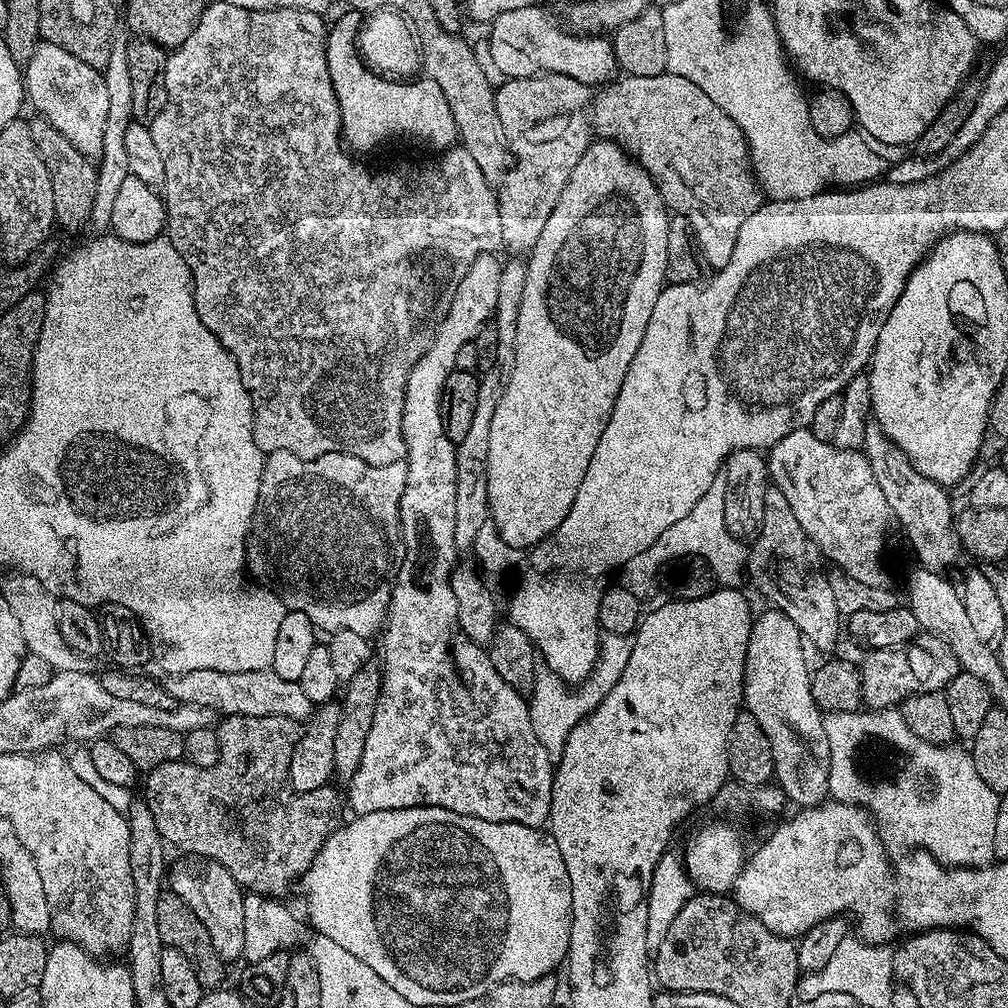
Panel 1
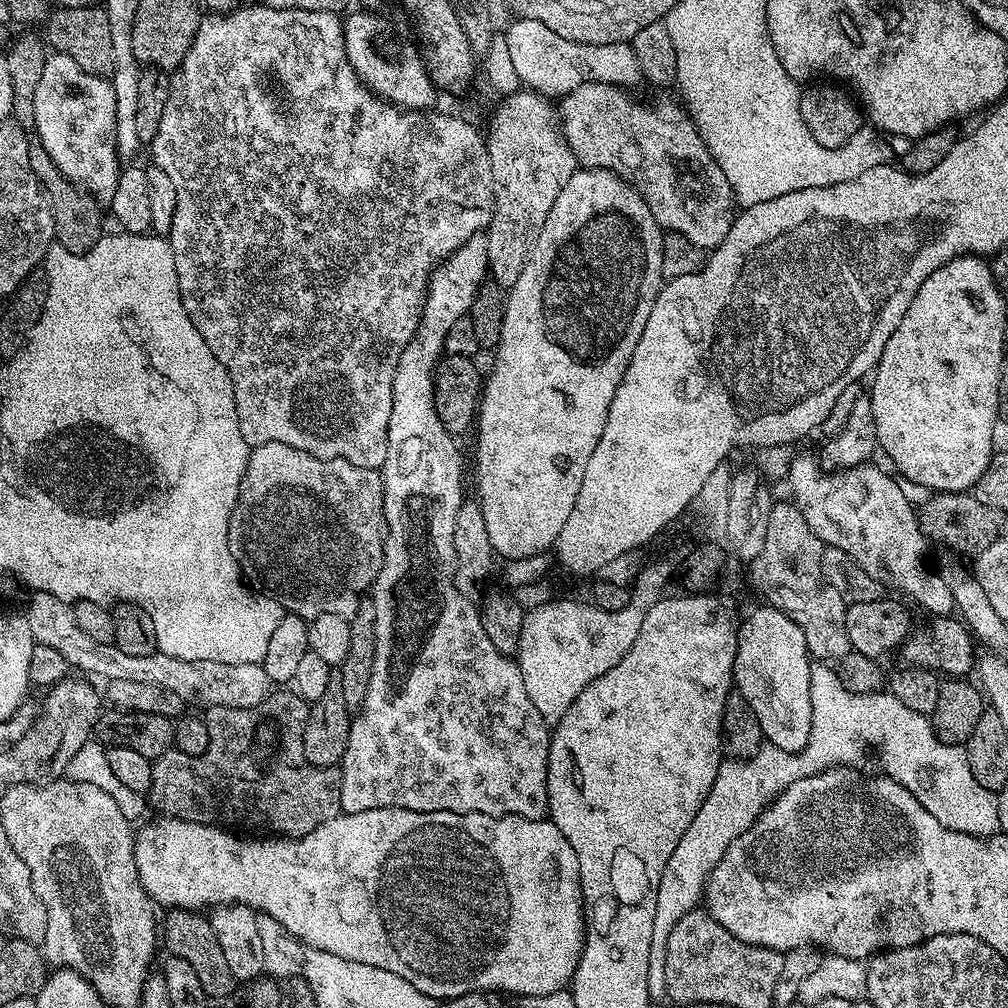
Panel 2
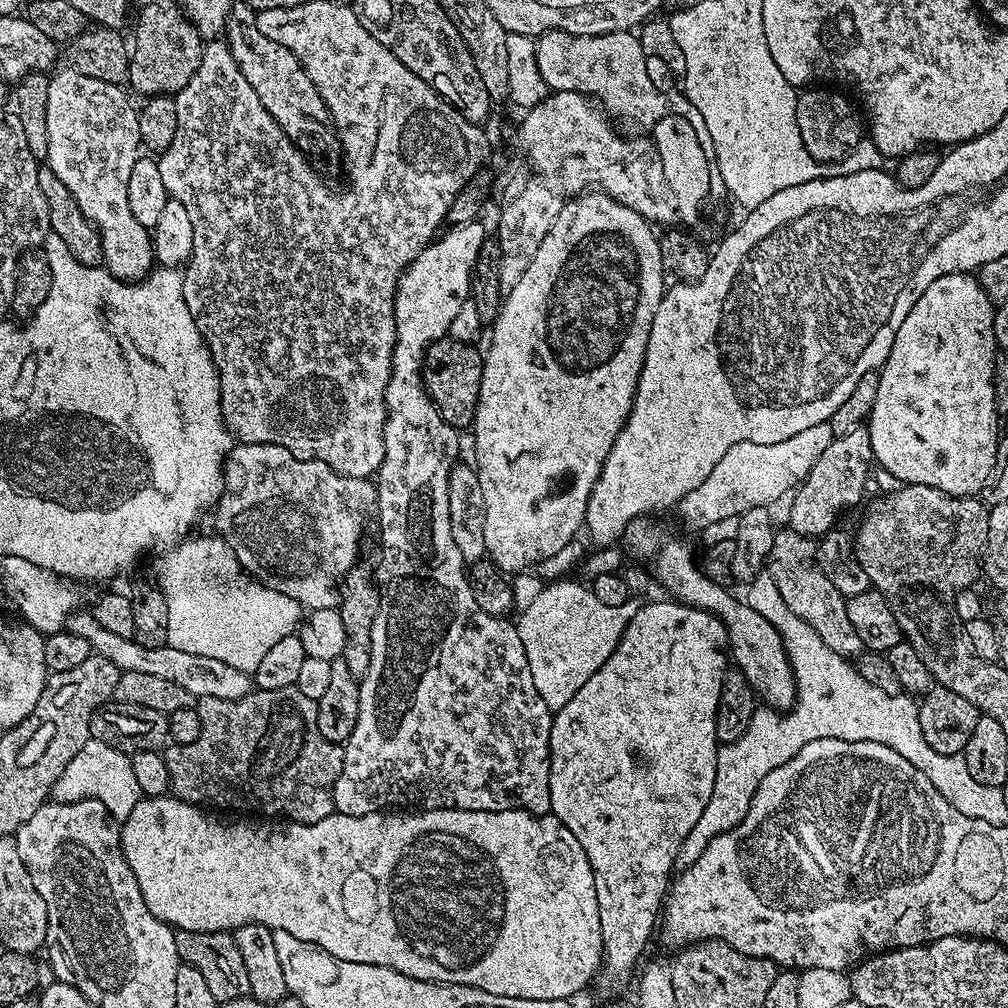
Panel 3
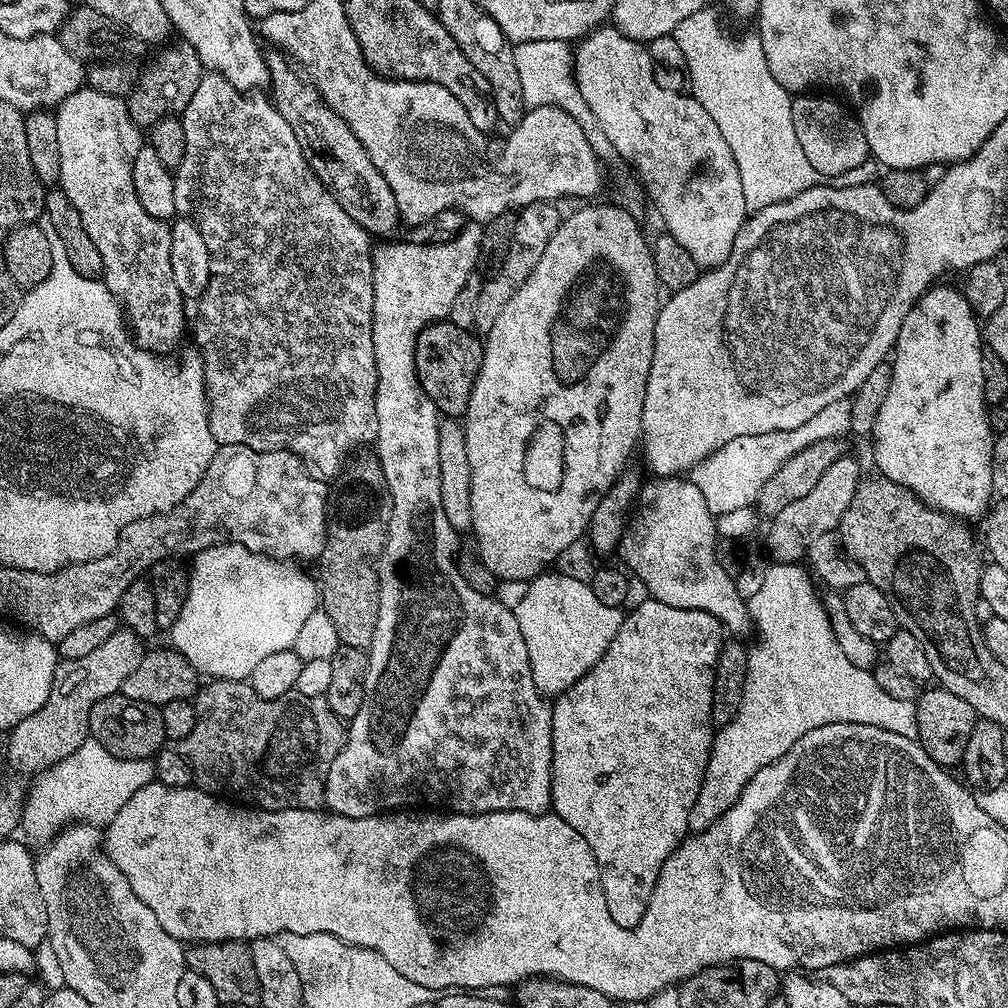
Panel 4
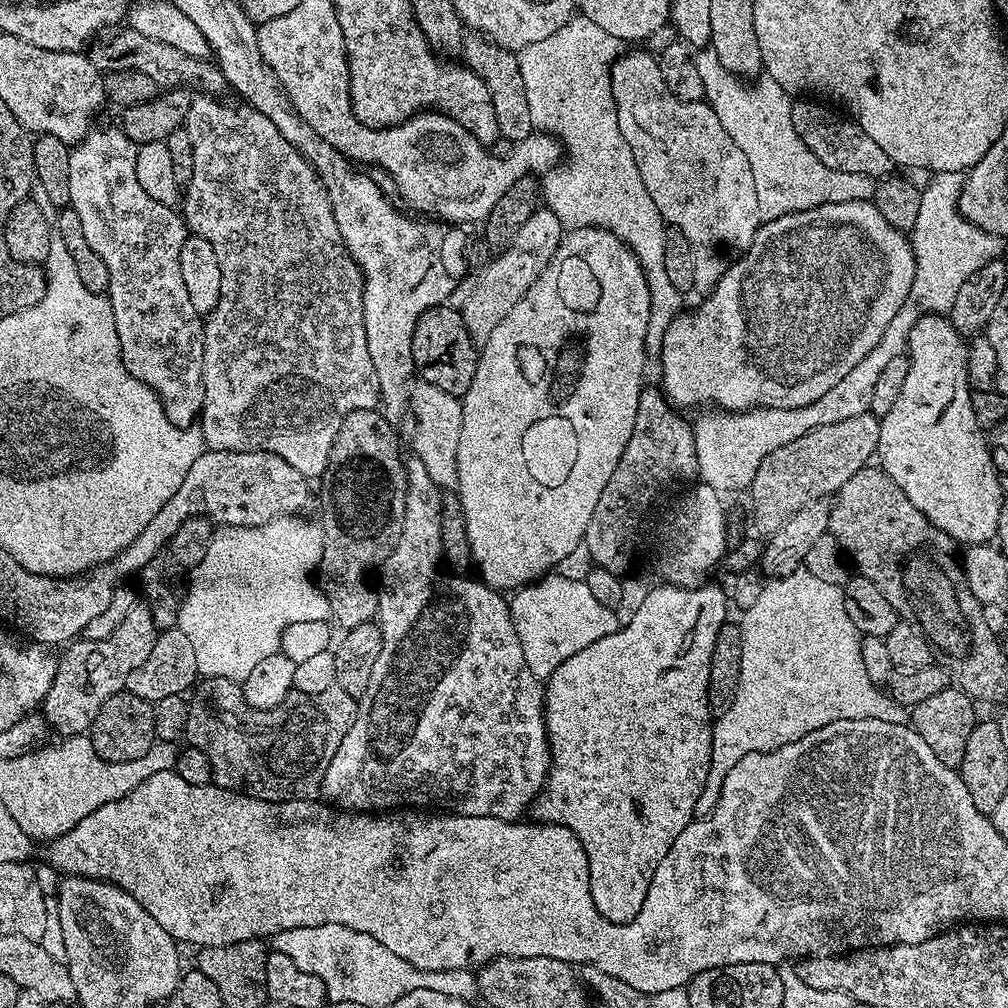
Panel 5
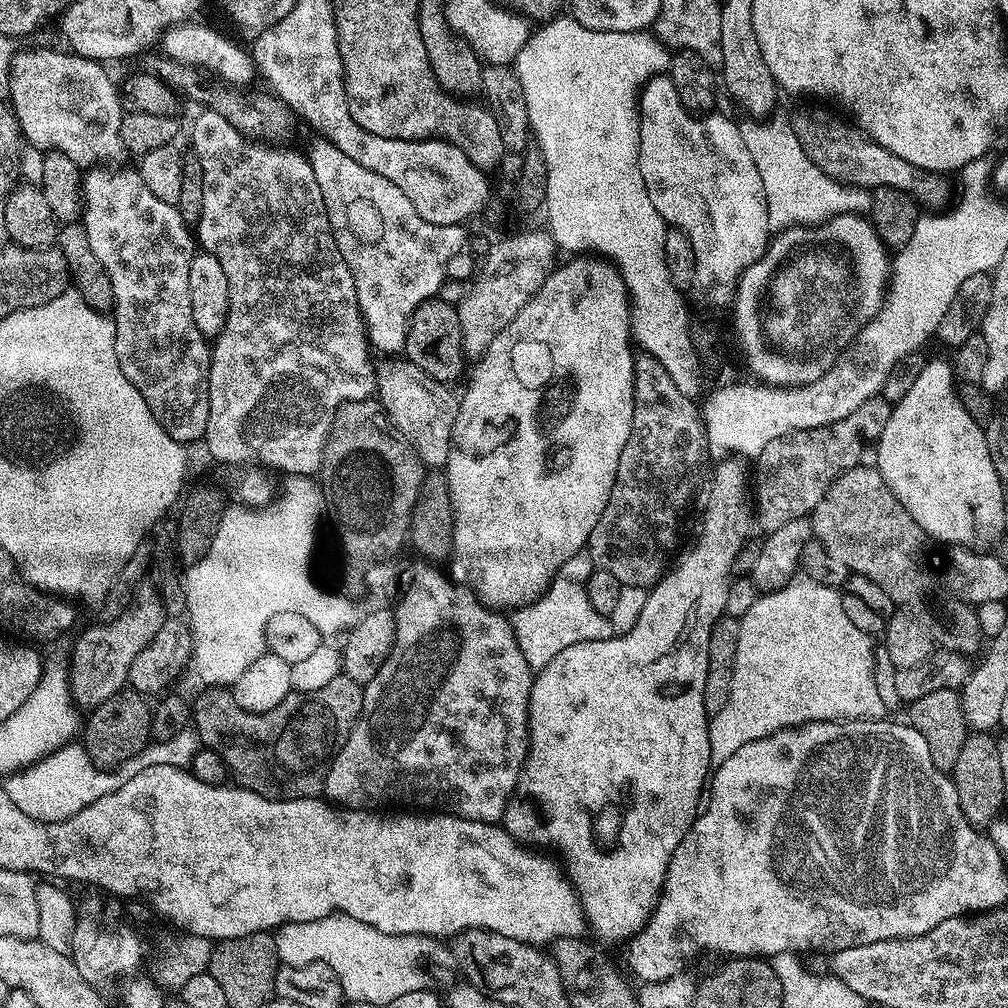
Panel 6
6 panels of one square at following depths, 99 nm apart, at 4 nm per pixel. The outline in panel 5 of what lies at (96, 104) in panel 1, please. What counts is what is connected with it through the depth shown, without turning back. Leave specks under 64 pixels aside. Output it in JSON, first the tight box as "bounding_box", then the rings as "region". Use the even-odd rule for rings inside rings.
{"bounding_box":[69,127,204,428],"region":[[[93,127],[81,142],[69,151],[70,156],[70,207],[82,222],[82,234],[106,262],[110,274],[108,301],[114,310],[114,330],[118,330],[120,357],[126,370],[138,382],[150,386],[162,402],[166,418],[179,428],[191,428],[204,410],[204,320],[190,302],[190,290],[182,278],[182,246],[190,235],[184,217],[173,205],[154,202],[138,183],[136,165],[137,145],[126,138],[124,129]]]}

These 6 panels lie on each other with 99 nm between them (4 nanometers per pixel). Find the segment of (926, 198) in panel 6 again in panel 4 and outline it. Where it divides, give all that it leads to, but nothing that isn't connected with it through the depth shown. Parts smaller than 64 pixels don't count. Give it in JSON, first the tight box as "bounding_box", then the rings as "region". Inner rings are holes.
{"bounding_box":[792,94,870,178],"region":[[[800,94],[792,101],[792,117],[794,118],[794,134],[798,134],[798,143],[802,145],[802,154],[810,161],[810,166],[824,178],[839,178],[846,170],[854,170],[870,158],[866,134],[860,121],[851,111],[843,108],[845,105],[839,99],[831,100],[828,94]]]}

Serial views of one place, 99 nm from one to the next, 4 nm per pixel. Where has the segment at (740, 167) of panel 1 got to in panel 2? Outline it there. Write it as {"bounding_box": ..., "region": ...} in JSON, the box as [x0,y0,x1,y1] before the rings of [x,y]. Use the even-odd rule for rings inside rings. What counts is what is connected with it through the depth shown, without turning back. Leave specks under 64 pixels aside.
{"bounding_box":[558,80,738,250],"region":[[[595,80],[578,86],[559,101],[558,120],[565,142],[576,155],[577,165],[580,168],[608,168],[618,174],[627,184],[634,186],[638,194],[642,194],[646,206],[650,206],[650,214],[654,214],[661,229],[682,234],[699,248],[715,250],[726,234],[730,234],[730,226],[738,215],[736,195],[730,182],[726,182],[726,174],[722,174],[720,167],[713,162],[696,123],[679,103],[651,108],[624,92],[627,91],[621,85]],[[684,168],[704,168],[704,180],[680,180]]]}

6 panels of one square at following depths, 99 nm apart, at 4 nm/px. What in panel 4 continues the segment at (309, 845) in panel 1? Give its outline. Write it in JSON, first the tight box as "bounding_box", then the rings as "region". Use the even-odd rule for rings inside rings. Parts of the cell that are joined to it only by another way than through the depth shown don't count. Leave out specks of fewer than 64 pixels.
{"bounding_box":[178,678,346,812],"region":[[[212,678],[207,683],[194,697],[194,730],[190,730],[190,734],[186,734],[186,738],[178,744],[178,751],[192,768],[195,787],[221,798],[251,801],[255,807],[266,812],[287,808],[323,809],[326,774],[330,774],[330,762],[334,762],[342,750],[346,735],[345,721],[336,716],[334,710],[330,710],[327,699],[293,690],[267,700],[255,692],[251,683],[243,680]]]}

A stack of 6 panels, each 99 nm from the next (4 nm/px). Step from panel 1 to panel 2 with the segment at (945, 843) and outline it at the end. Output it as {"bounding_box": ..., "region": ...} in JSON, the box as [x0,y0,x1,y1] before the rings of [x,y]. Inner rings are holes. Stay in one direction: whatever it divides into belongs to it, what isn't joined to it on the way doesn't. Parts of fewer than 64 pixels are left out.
{"bounding_box":[808,662,1000,836],"region":[[[824,662],[813,663],[812,666],[812,738],[808,760],[816,770],[833,766],[852,766],[855,760],[872,760],[876,763],[875,771],[896,780],[918,798],[918,802],[942,826],[955,832],[965,832],[971,836],[995,836],[1000,832],[998,822],[998,802],[996,793],[991,792],[974,774],[970,774],[968,753],[961,745],[943,744],[936,736],[929,717],[918,714],[918,710],[910,710],[910,706],[898,702],[891,691],[867,692],[858,694],[851,692],[840,681],[840,673],[835,667]]]}

